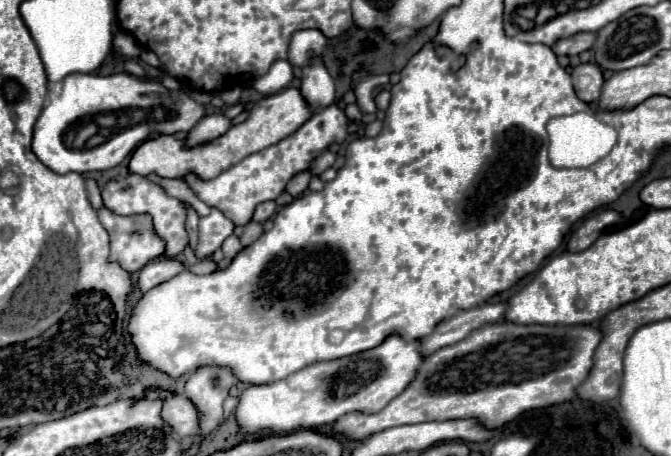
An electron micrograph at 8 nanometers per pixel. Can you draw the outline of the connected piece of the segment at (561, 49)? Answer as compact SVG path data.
M580 32L580 34L576 34L576 36L558 40L558 42L552 46L552 50L554 50L556 56L560 56L560 54L574 56L574 54L580 54L580 52L584 52L584 50L590 50L594 42L596 42L596 34L594 34L594 32Z

